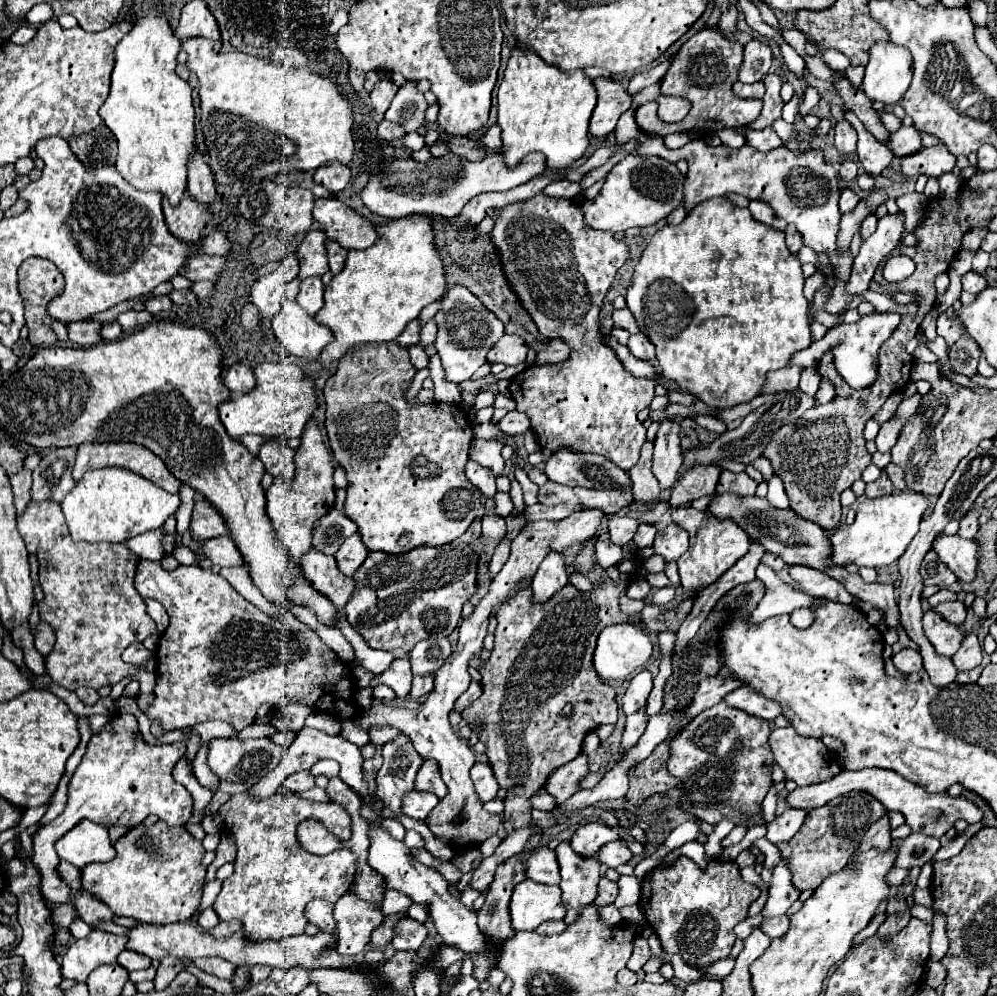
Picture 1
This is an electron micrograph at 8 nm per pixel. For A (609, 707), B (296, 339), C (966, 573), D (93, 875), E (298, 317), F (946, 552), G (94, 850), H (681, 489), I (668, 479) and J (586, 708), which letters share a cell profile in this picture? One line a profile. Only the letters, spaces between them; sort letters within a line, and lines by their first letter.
A J
B E
C F
D
G
H
I

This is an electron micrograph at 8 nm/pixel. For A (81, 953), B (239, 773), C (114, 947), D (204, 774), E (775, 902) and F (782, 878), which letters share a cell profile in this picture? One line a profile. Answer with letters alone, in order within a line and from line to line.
A C
B
D
E F

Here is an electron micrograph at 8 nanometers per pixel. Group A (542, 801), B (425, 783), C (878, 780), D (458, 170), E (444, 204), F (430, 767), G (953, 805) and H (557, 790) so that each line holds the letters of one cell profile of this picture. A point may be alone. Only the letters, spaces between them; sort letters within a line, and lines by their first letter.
A
B F
C G
D E
H

